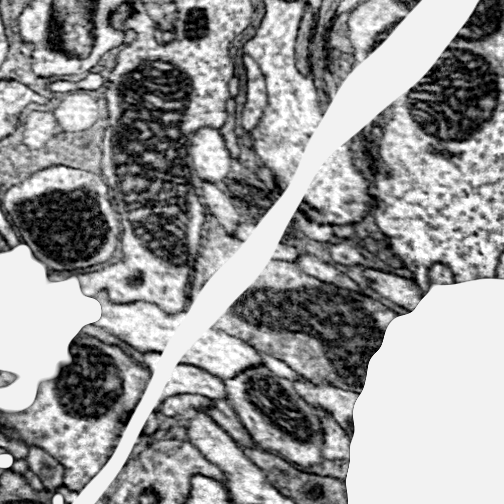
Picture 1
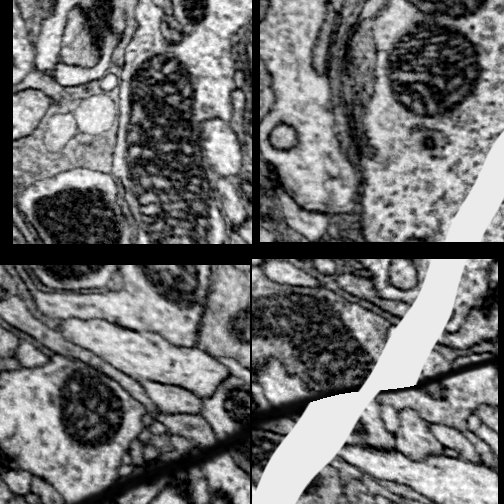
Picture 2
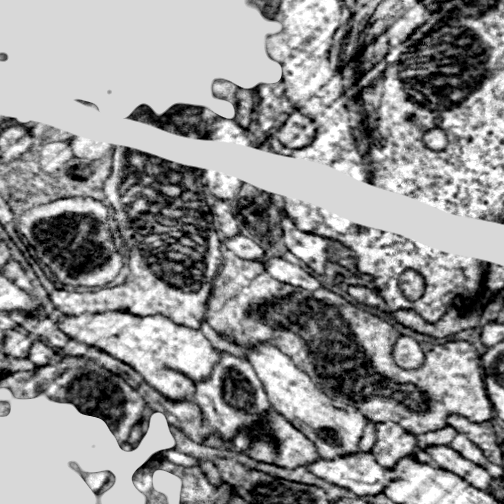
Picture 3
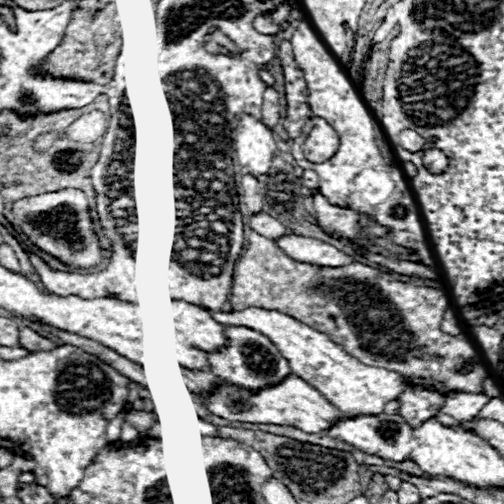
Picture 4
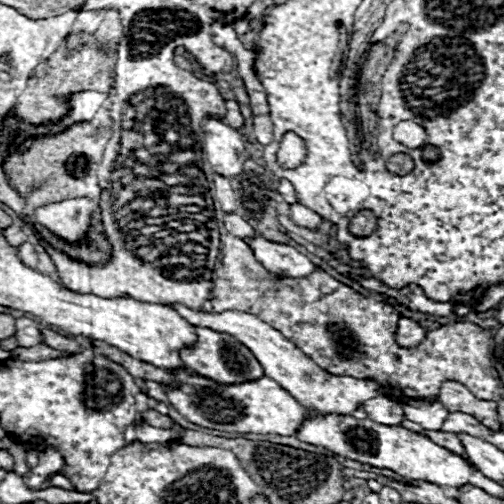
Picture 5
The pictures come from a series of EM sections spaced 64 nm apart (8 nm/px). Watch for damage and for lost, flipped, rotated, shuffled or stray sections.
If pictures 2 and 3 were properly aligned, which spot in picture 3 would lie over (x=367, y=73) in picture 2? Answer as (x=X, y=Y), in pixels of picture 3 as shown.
(x=377, y=70)

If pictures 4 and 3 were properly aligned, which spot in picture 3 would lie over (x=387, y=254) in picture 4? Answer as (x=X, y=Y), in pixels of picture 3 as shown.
(x=345, y=283)

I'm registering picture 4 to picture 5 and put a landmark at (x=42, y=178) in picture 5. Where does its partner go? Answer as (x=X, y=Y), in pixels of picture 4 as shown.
(x=28, y=176)

